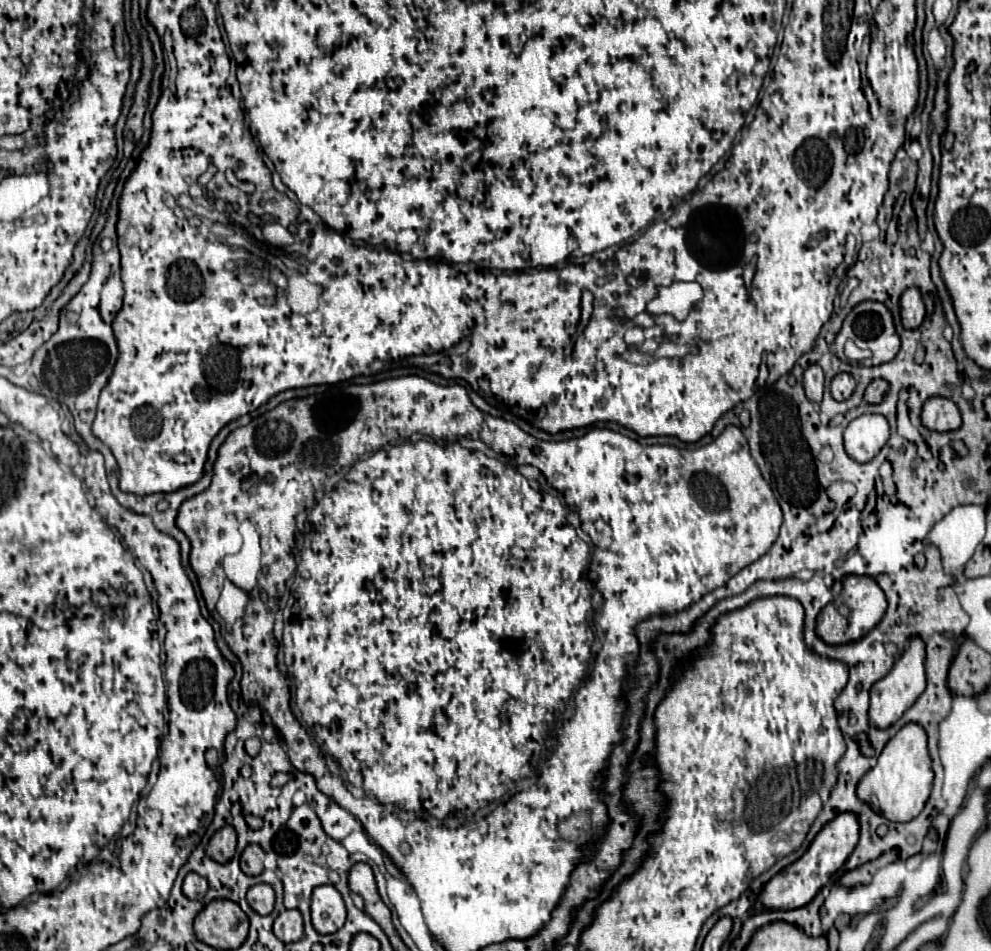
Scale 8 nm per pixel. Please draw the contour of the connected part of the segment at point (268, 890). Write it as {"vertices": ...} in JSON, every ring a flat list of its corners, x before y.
{"vertices":[[255,884,247,892,247,904,261,916,271,914,273,904,275,904,275,892,269,884]]}

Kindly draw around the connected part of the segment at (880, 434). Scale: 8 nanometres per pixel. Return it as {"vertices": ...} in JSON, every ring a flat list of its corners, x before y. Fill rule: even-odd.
{"vertices":[[863,414,849,422,843,432,845,452,859,464,873,460,873,456,889,440,889,424,881,414]]}

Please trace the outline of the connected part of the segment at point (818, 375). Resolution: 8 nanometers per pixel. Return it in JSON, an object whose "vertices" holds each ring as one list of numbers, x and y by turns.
{"vertices":[[809,364,805,368,803,388,811,402,821,402,821,398,823,398,823,370,819,364]]}

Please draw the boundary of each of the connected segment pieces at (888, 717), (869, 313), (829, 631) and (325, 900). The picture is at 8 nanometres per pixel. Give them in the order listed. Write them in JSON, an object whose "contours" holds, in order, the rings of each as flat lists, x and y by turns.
{"contours":[[[911,638,907,650,901,654,901,658,895,662,891,672,873,684,871,688,871,704,869,704,869,724,885,730,891,724,895,724,903,712,913,706,913,702,921,696,925,690,925,644,921,638]],[[865,300,861,304,857,304,845,318,837,338,835,338,835,350,837,350,837,356,841,360,845,360,845,354,843,354,843,344,847,340,853,340,859,348,869,348,873,352,871,356,871,366,879,366,883,362,889,362,895,358,895,354,899,352,899,336,895,332,895,326,893,326,893,316,891,312,887,310,885,304,881,302,875,302,875,300]],[[847,576,843,580,843,590,841,590,839,598,829,602,829,606,825,606,821,610,821,614,817,616,815,632,825,644,831,644,831,646,855,642,855,640,863,638,873,626,877,626,877,622,883,618,885,610,887,610,885,594,873,578,869,578,869,576]],[[317,886,311,894,311,922,319,934,333,934,345,924,345,904,335,886]]]}

